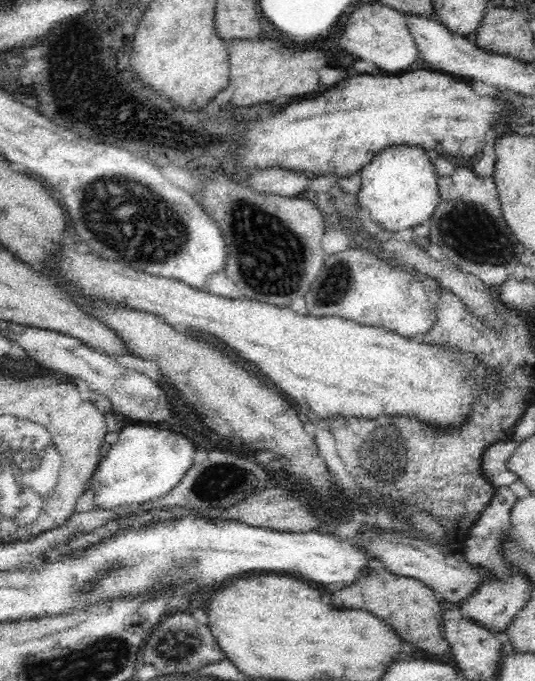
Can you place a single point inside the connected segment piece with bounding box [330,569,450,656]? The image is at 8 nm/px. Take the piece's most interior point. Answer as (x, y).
(408, 606)

